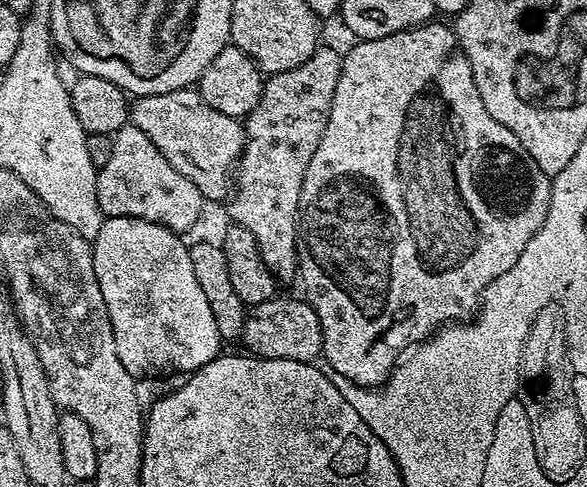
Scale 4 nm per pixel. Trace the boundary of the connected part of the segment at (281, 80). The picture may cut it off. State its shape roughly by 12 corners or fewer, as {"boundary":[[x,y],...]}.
{"boundary":[[316,48],[245,118],[230,219],[279,282],[342,65]]}

